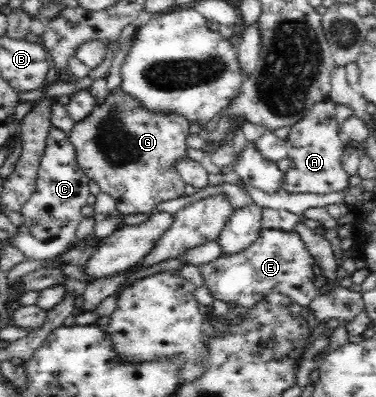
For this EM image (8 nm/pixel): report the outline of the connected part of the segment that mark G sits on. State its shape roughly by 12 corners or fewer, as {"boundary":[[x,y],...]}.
{"boundary":[[120,84],[73,124],[78,170],[121,214],[183,195],[189,118]]}

